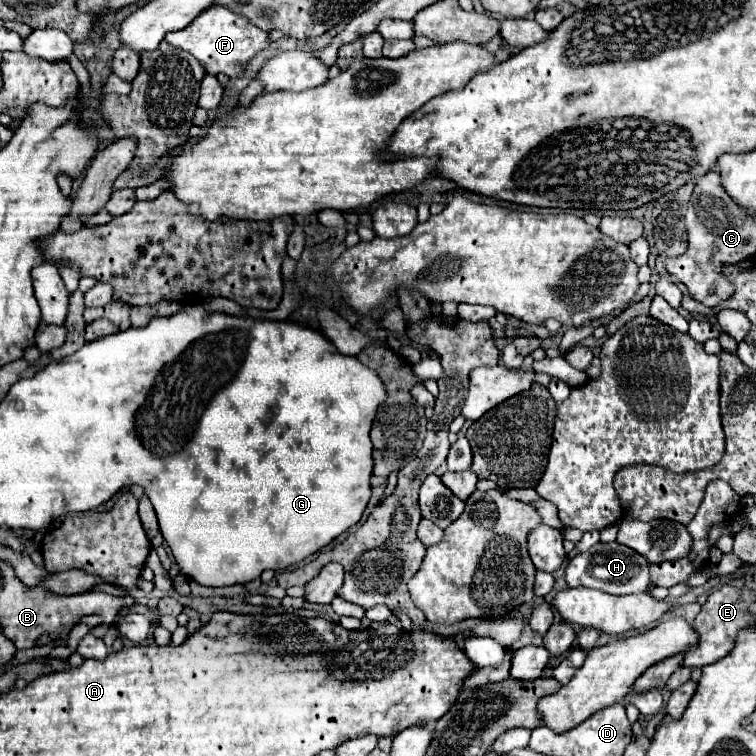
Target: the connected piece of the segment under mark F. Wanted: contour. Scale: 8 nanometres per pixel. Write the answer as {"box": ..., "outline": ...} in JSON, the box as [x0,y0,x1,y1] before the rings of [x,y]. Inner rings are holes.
{"box":[167,6,269,78],"outline":[[[211,6],[203,10],[187,28],[173,32],[173,38],[167,38],[169,44],[193,54],[207,74],[217,76],[225,74],[229,78],[241,76],[249,58],[269,46],[267,32],[253,26],[245,16],[235,14],[223,6]],[[171,40],[171,42],[169,42]]]}

